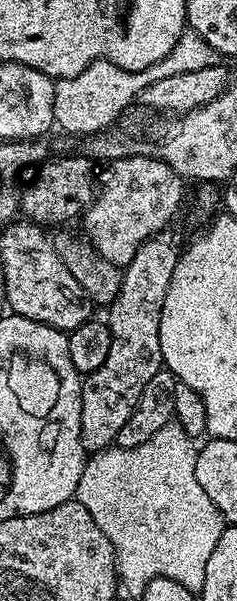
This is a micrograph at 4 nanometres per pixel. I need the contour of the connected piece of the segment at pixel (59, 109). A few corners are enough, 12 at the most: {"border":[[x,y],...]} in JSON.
{"border":[[194,30],[143,70],[108,61],[54,83],[54,126],[111,127],[122,98],[168,76],[217,66]]}

